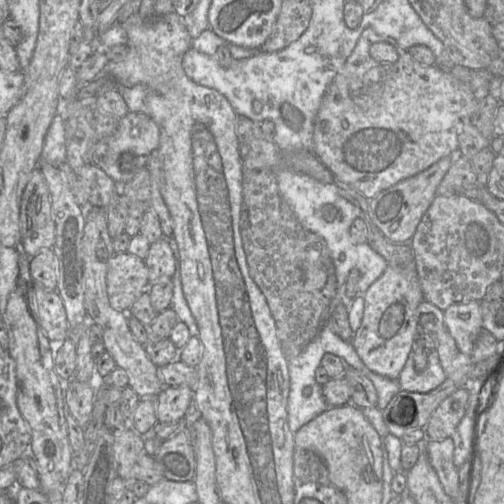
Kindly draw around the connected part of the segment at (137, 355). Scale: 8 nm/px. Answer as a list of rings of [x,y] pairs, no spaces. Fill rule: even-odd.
[[[104,208],[85,209],[85,227],[82,238],[83,278],[85,282],[84,306],[88,318],[103,330],[103,344],[117,367],[123,369],[128,376],[128,386],[140,399],[155,399],[164,389],[157,377],[157,367],[149,359],[144,346],[139,344],[128,326],[127,312],[111,307],[107,294],[106,274],[108,264],[115,255],[113,239],[108,232],[107,218]]]

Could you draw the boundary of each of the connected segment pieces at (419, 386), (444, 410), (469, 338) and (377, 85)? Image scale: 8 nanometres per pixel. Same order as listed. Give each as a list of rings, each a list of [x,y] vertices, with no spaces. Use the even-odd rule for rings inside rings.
[[[423,349],[428,353],[427,366],[422,371],[416,371],[414,367],[414,352],[411,350],[406,363],[398,377],[398,383],[402,391],[428,393],[446,380],[446,375],[441,367],[438,352]]]
[[[459,388],[439,404],[432,412],[427,424],[421,428],[425,432],[427,439],[437,441],[449,438],[453,435],[456,427],[465,414],[468,396],[469,393],[467,389]]]
[[[471,300],[450,305],[444,311],[444,323],[458,349],[470,356],[483,329],[480,301]]]
[[[368,27],[362,32],[352,53],[337,72],[325,92],[314,122],[312,152],[337,178],[337,180],[354,187],[363,196],[370,200],[381,191],[395,185],[401,180],[412,177],[426,170],[441,158],[459,154],[458,134],[461,133],[463,125],[468,121],[471,121],[471,116],[475,110],[477,101],[477,97],[464,82],[460,81],[449,72],[443,71],[437,65],[424,66],[420,64],[412,58],[407,50],[400,47],[395,39],[389,36],[379,35],[372,28]],[[379,42],[389,43],[395,48],[398,54],[398,59],[395,63],[378,62],[370,56],[370,47]]]

